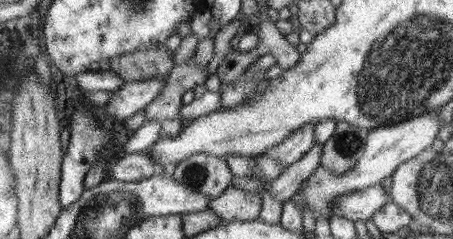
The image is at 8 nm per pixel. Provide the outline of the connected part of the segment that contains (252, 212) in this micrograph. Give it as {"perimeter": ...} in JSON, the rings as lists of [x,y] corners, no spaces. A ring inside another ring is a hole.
{"perimeter":[[[229,185],[222,195],[211,199],[207,207],[222,222],[254,221],[258,220],[261,210],[261,197],[259,194]]]}

